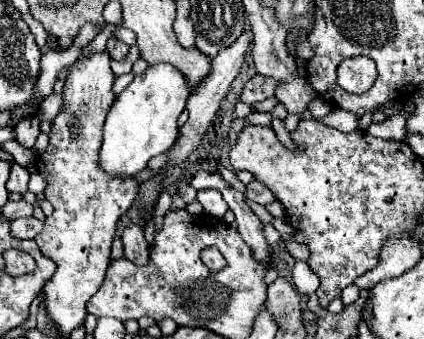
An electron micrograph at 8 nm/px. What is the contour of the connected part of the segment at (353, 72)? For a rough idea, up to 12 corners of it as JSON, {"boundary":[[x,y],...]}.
{"boundary":[[366,56],[338,66],[338,84],[354,94],[376,80],[376,64]]}

